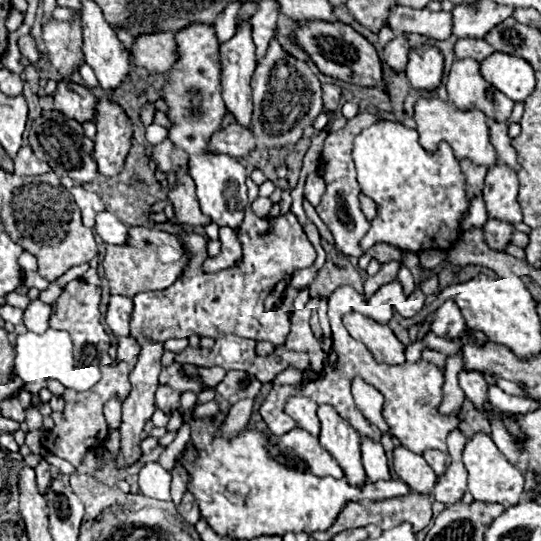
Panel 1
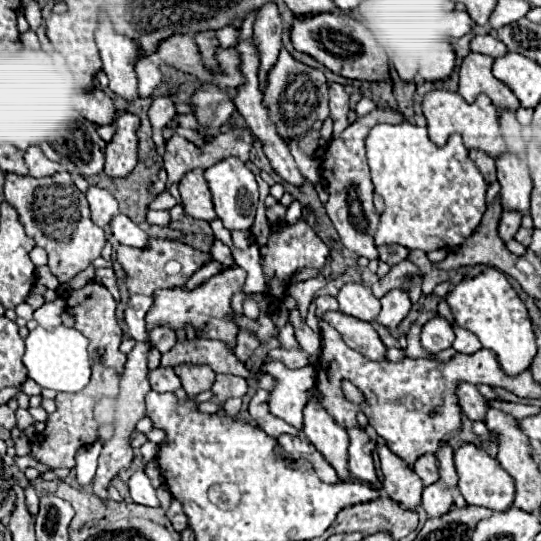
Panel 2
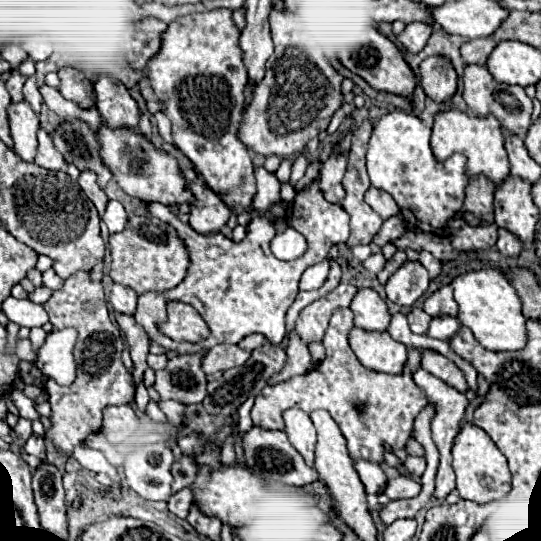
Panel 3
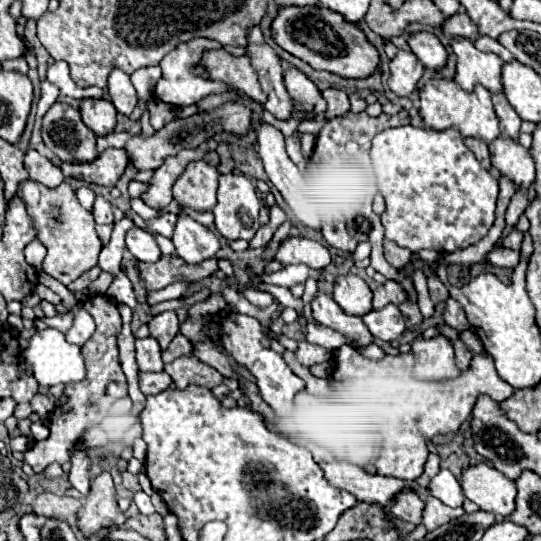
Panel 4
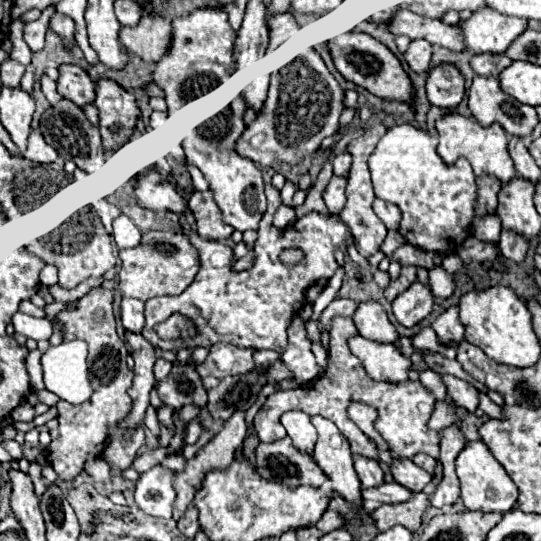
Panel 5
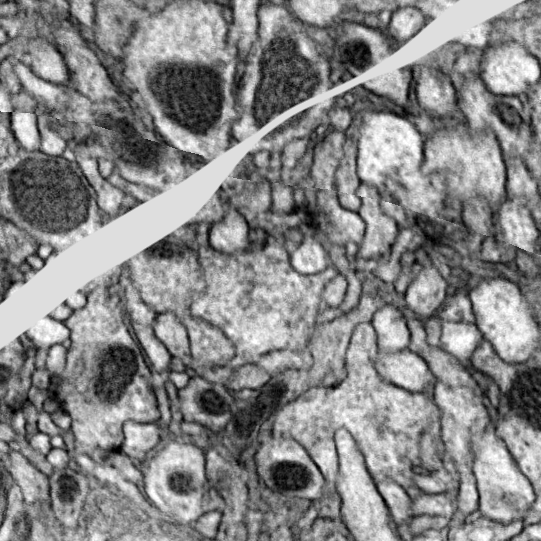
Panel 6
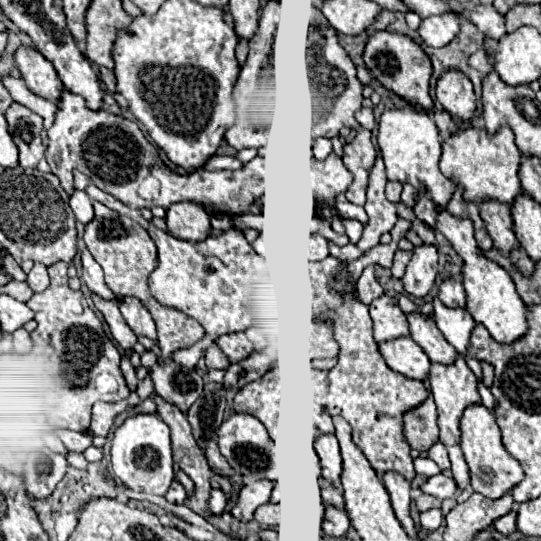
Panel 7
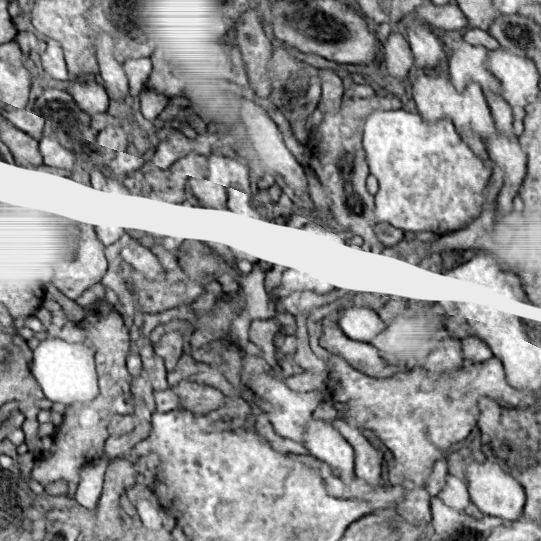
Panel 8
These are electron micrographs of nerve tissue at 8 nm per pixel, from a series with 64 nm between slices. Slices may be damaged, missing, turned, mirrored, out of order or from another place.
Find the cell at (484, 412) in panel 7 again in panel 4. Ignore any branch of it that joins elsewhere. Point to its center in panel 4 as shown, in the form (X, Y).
(484, 485)

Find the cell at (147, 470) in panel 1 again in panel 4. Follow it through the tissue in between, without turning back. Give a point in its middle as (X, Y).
(146, 507)

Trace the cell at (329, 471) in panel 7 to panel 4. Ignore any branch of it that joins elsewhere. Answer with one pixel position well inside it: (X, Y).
(242, 335)

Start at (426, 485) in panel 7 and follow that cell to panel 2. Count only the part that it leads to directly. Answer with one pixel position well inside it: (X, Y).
(238, 489)

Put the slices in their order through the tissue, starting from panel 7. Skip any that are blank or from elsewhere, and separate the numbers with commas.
7, 6, 3, 5, 1, 2, 8, 4

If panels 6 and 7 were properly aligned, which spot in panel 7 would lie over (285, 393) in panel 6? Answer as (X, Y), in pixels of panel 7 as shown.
(250, 373)

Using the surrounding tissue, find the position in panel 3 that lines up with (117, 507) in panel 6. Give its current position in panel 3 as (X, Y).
(96, 489)

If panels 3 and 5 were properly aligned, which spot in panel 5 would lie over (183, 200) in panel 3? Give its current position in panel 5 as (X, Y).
(191, 214)

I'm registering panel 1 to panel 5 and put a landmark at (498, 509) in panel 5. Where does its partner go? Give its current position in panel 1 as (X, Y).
(504, 498)

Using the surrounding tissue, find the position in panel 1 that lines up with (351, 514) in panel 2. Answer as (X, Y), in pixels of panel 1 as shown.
(362, 511)

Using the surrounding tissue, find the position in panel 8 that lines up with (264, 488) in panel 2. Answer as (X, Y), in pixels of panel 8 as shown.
(271, 504)

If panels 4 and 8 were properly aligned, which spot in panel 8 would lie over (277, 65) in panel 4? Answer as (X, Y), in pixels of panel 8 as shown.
(268, 57)

